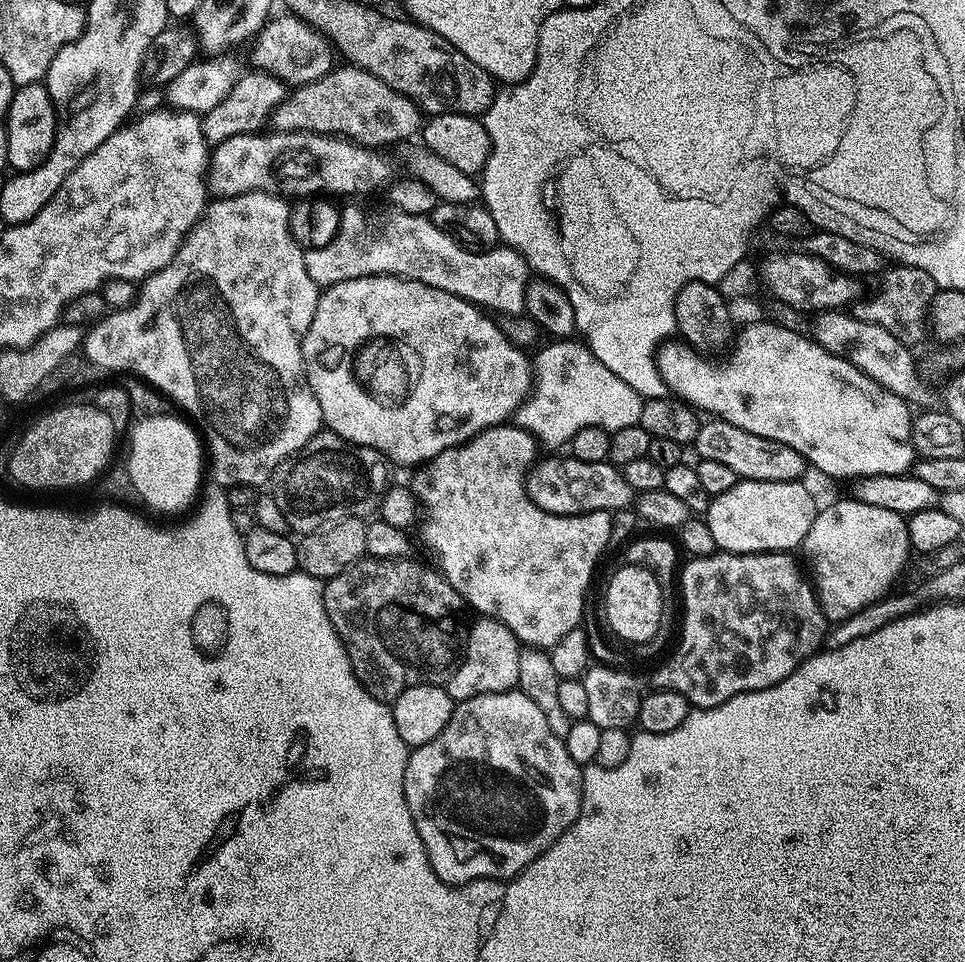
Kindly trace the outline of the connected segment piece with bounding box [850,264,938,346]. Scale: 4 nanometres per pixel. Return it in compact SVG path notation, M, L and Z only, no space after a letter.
M909 264L888 267L879 273L880 285L877 286L876 292L870 293L868 297L865 295L857 299L851 305L850 312L862 322L874 322L874 326L882 326L882 330L890 330L894 338L912 346L919 338L920 331L925 331L928 304L938 289L930 274L926 274L926 270L911 268Z

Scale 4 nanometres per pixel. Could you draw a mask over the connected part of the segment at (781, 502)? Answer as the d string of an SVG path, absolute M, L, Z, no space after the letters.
M737 479L726 494L711 497L706 523L714 534L717 549L722 552L754 554L755 552L786 552L799 549L818 511L818 501L810 498L799 480L762 482Z

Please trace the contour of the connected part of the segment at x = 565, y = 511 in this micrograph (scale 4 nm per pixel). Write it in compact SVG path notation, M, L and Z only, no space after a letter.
M544 460L529 471L526 481L528 496L542 510L555 516L581 516L587 512L610 512L631 509L634 493L623 471L615 464L565 460Z

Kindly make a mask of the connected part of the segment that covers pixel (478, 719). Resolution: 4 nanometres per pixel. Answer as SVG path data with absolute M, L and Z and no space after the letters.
M519 690L511 692L495 692L494 694L478 694L474 698L459 701L450 714L450 722L446 722L446 730L438 734L426 746L411 749L406 762L404 775L404 793L406 806L410 806L410 814L414 818L414 826L426 846L426 854L430 858L430 866L444 884L469 884L472 880L507 880L520 873L534 858L541 856L553 842L563 834L580 816L580 803L584 789L584 774L581 765L566 754L563 739L550 730L550 722L546 722L546 714L526 698Z

